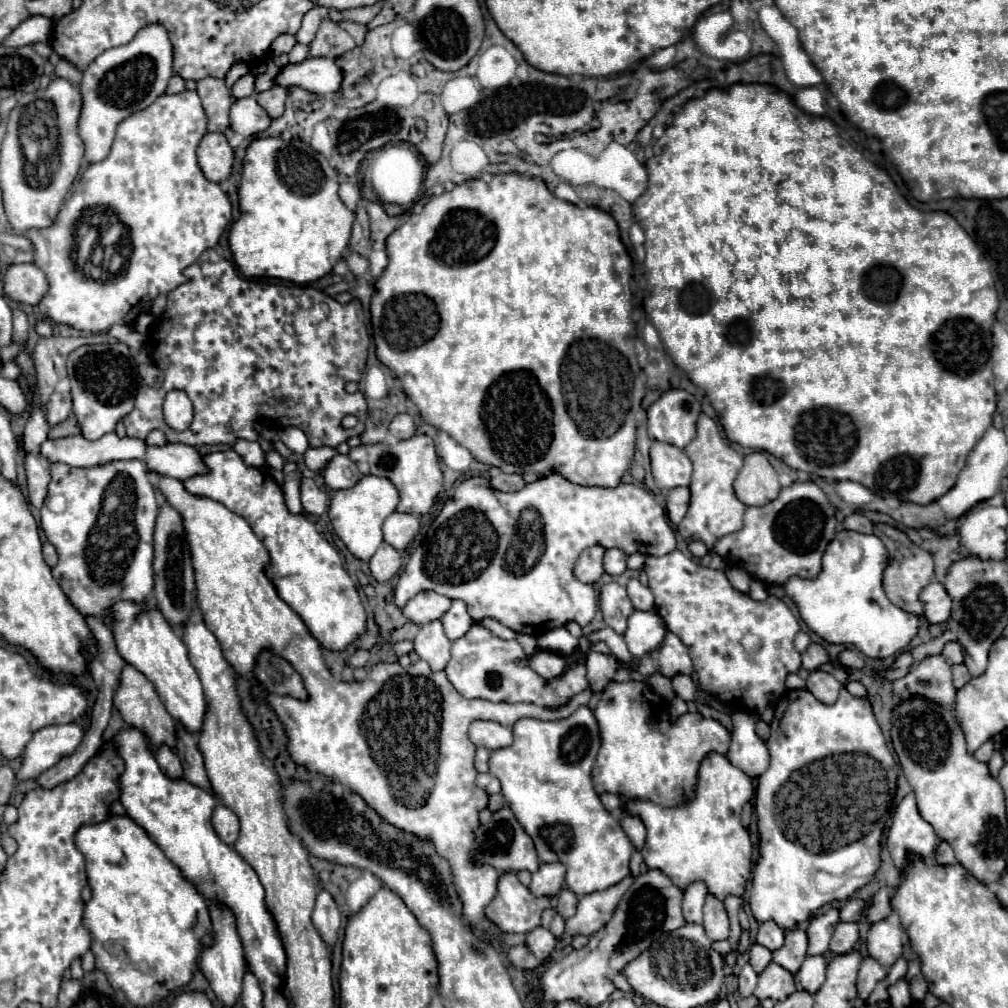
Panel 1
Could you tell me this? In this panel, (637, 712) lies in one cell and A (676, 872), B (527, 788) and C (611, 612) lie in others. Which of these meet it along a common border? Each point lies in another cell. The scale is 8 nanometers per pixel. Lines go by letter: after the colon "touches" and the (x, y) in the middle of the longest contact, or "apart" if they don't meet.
A: touches (656, 803)
B: touches (597, 752)
C: apart

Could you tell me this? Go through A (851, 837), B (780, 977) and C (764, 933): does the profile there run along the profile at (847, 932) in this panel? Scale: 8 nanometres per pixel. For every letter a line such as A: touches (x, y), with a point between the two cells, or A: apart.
A: apart
B: apart
C: apart

